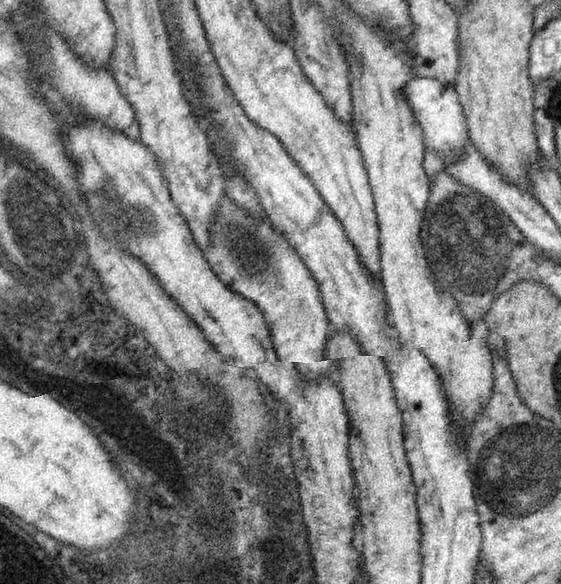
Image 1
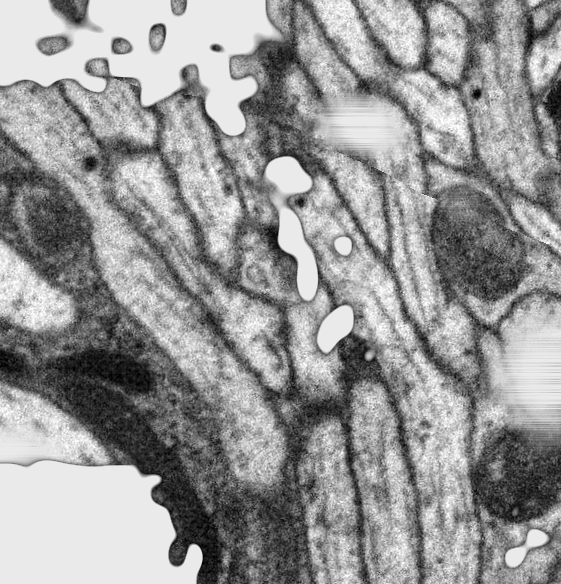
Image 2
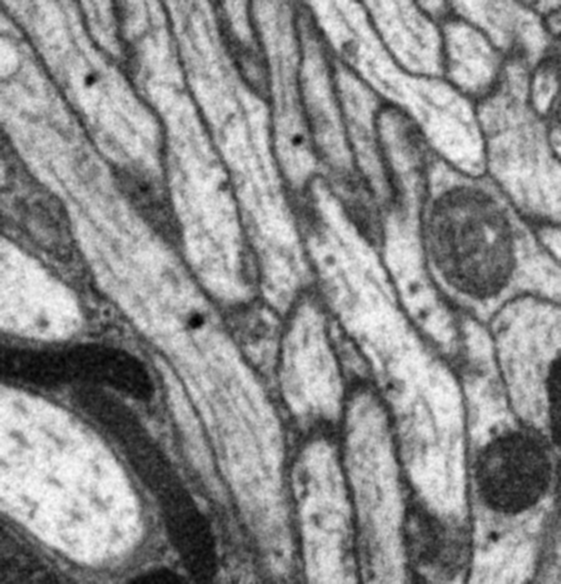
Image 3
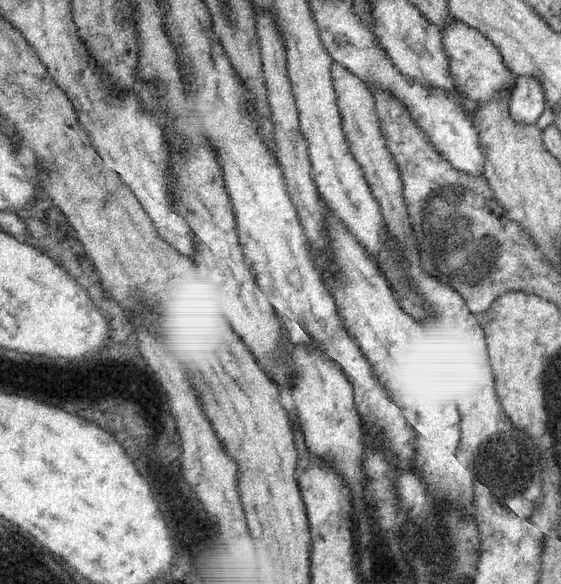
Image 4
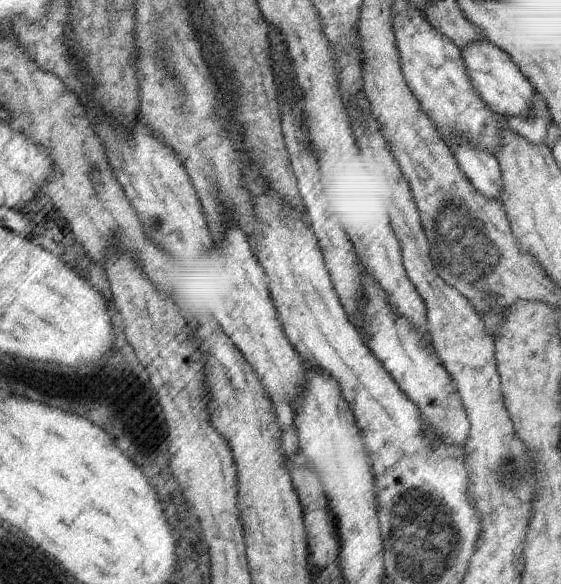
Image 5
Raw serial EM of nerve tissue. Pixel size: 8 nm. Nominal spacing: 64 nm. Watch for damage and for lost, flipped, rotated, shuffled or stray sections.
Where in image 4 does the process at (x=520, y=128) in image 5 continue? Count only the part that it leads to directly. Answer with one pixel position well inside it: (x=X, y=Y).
(x=526, y=101)

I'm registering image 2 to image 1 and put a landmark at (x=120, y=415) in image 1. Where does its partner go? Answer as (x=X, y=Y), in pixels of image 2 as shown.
(x=120, y=420)

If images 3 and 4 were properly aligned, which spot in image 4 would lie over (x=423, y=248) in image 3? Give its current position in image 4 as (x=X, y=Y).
(x=414, y=241)

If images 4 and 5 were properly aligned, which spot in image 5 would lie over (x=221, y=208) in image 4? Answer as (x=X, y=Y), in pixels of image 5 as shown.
(x=230, y=215)

